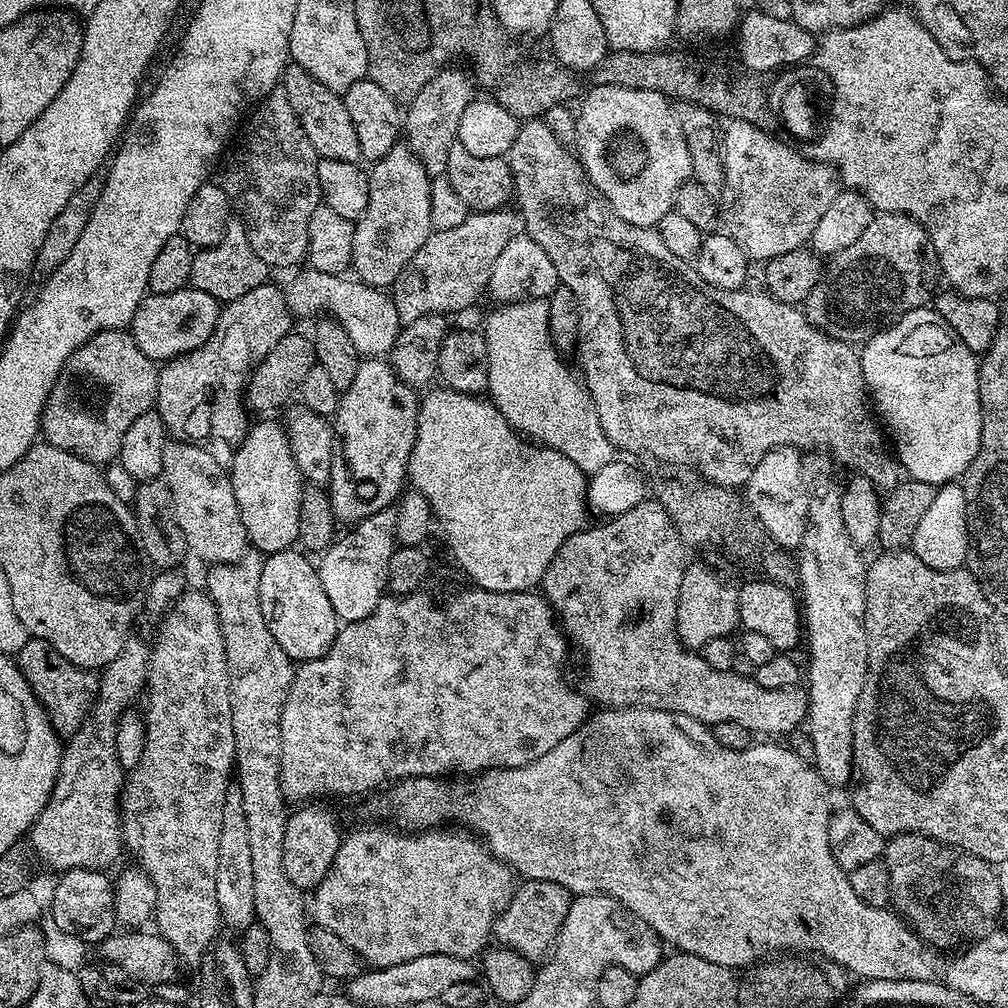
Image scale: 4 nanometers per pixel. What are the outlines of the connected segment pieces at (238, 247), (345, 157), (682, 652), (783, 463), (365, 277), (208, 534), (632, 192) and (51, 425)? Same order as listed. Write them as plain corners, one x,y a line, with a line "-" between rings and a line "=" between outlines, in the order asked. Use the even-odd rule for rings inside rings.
239,218
229,220
226,234
218,246
201,248
193,255
190,266
191,287
203,290
214,299
221,302
237,300
242,294
250,294
258,286
262,286
269,279
270,265
262,262
258,254
254,254
254,246
250,246
248,231
=
289,63
285,68
282,87
286,98
290,98
290,107
294,114
298,114
298,122
302,122
302,130
306,130
306,138
310,138
310,146
314,146
317,157
351,164
361,163
358,133
354,130
354,122
350,122
350,114
346,114
343,99
337,93
326,90
318,78
310,78
302,66
294,63
=
645,498
640,504
630,510
626,510
620,515
613,515
604,520
605,524
601,528
585,527
583,532
575,532
568,541
554,554
554,562
546,570
542,581
542,595
549,604
552,605
552,611
558,617
562,625
562,631
573,645
576,644
584,651
584,660
588,665
584,668
584,685
582,691
593,705
603,706
604,708
649,708
650,710
666,710
674,714
686,714
686,718
694,718
698,722
715,726
720,723
726,723
729,726
737,724
740,728
745,728
748,732
757,732
760,738
784,738
787,732
792,732
796,727
803,725
808,719
808,694
803,687
783,688
782,690
766,690
766,686
758,686
754,678
741,676
735,671
723,672
714,670
704,661
703,655
699,651
685,648
680,636
676,633
676,604
678,603
678,594
682,586
684,569
690,563
690,557
687,556
684,540
678,534
670,514
654,498
=
775,448
754,470
746,485
747,507
768,531
773,545
785,550
796,550
804,543
810,497
808,479
804,476
804,456
794,448
=
406,146
392,148
390,154
386,154
371,165
368,172
368,205
360,219
355,221
354,250
350,265
351,271
361,284
369,284
379,290
391,289
404,272
404,267
414,258
414,254
422,250
422,246
431,238
434,231
430,222
431,193
432,180
428,172
=
169,439
168,443
164,445
162,450
162,466
164,467
162,479
170,486
170,494
172,495
172,509
176,515
178,526
182,530
182,534
188,543
189,553
194,557
197,556
200,560
205,560
205,565
211,566
213,564
232,564
244,556
244,553
249,551
250,545
248,542
248,535
246,534
246,526
242,526
242,514
238,514
238,498
234,498
234,486
232,485
229,473
207,452
207,447
199,444
189,444
187,440
=
595,86
591,89
592,93
588,97
583,97
584,105
578,108
576,117
576,142
574,151
580,157
580,165
584,167
584,172
588,176
588,181
592,183
592,187
607,200
608,204
614,210
614,214
618,214
618,218
622,218
630,226
638,226
639,228
655,228
662,218
666,218
666,214
673,211
676,206
676,195
683,184
689,183
693,179
692,163
690,162
690,150
686,150
686,138
682,138
682,130
678,126
678,118
673,101
668,97
655,92
654,90
630,90
626,86
=
108,328
104,332
91,336
81,348
73,354
60,371
56,382
40,415
40,430
43,439
58,450
66,450
78,458
97,466
107,466
119,457
122,450
122,438
130,430
138,414
153,411
158,390
158,368
153,360
146,358
127,331

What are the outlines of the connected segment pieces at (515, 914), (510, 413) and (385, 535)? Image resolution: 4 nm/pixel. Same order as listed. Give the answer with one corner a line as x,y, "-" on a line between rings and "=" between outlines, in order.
524,880
521,885
521,888
519,885
513,891
512,901
496,920
496,924
492,927
492,934
497,945
522,954
522,958
527,960
540,962
551,952
558,930
566,918
568,907
573,902
573,897
554,882
=
520,300
517,304
503,305
500,312
492,312
482,327
482,335
486,342
486,350
490,358
490,378
487,395
498,411
510,422
521,436
546,448
558,450
558,454
566,454
570,462
574,462
586,474
596,473
614,460
612,443
602,430
602,422
598,422
598,410
588,393
588,387
575,371
568,369
563,360
561,349
554,343
552,334
552,314
548,300
=
395,507
383,508
378,510
378,514
370,514
363,520
355,521
349,527
352,529
345,536
343,533
319,557
320,581
324,588
334,590
334,600
340,607
338,616
341,621
361,620
374,614
374,610
384,599
388,586
390,554
394,554
398,546
396,511

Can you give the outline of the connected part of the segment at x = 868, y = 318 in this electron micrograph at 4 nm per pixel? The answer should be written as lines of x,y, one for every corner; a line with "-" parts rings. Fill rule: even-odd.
877,215
862,230
862,238
848,248
843,260
844,268
833,276
825,275
808,296
806,315
821,332
853,346
863,345
875,332
907,312
925,307
942,284
928,232
908,216

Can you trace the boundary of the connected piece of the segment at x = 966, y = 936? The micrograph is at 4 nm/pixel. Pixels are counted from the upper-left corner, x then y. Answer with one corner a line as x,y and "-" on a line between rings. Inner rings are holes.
904,832
885,843
882,863
890,878
891,907
932,948
964,946
997,927
1004,892
996,877
997,869
988,861
929,836

